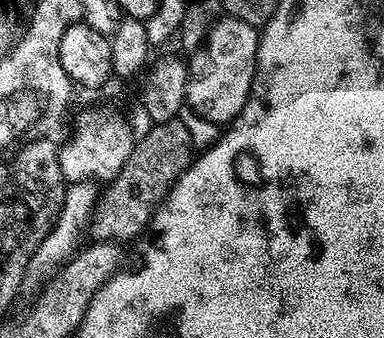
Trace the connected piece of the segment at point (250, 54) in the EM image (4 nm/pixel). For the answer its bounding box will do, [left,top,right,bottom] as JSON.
[185,16,259,126]

